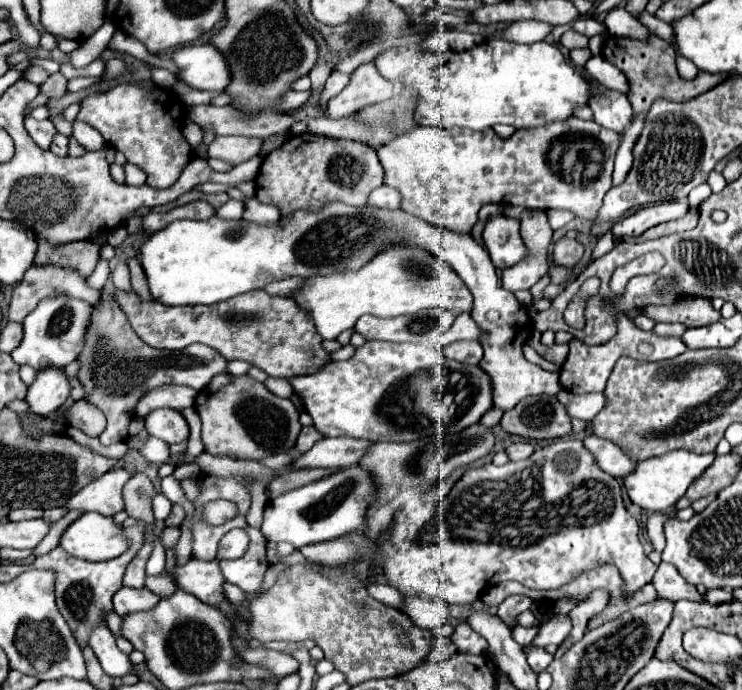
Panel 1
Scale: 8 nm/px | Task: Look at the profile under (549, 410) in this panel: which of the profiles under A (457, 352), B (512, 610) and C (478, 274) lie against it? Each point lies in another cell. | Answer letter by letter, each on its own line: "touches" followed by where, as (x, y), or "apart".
A: apart
B: apart
C: touches (526, 397)

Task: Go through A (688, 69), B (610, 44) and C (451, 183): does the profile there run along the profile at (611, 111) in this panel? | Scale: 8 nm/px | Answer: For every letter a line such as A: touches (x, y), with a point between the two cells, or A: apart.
A: apart
B: touches (630, 104)
C: touches (606, 127)

